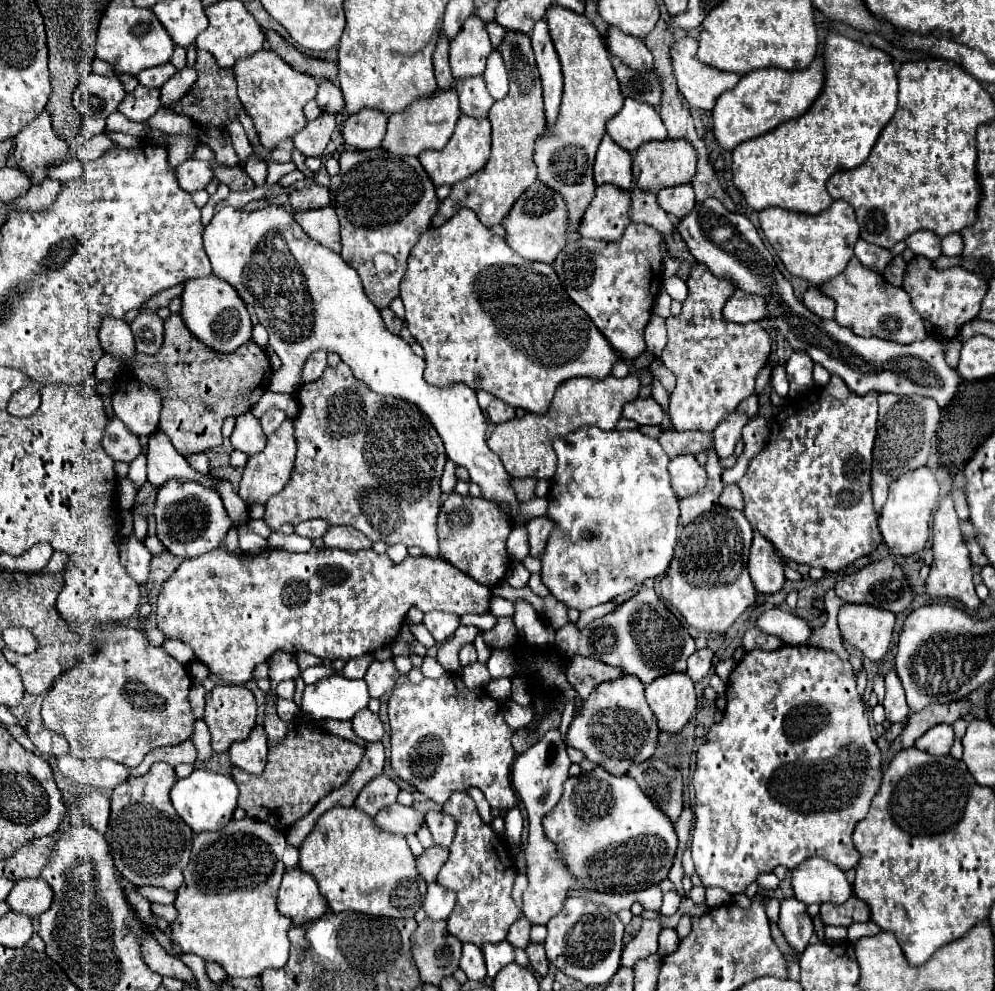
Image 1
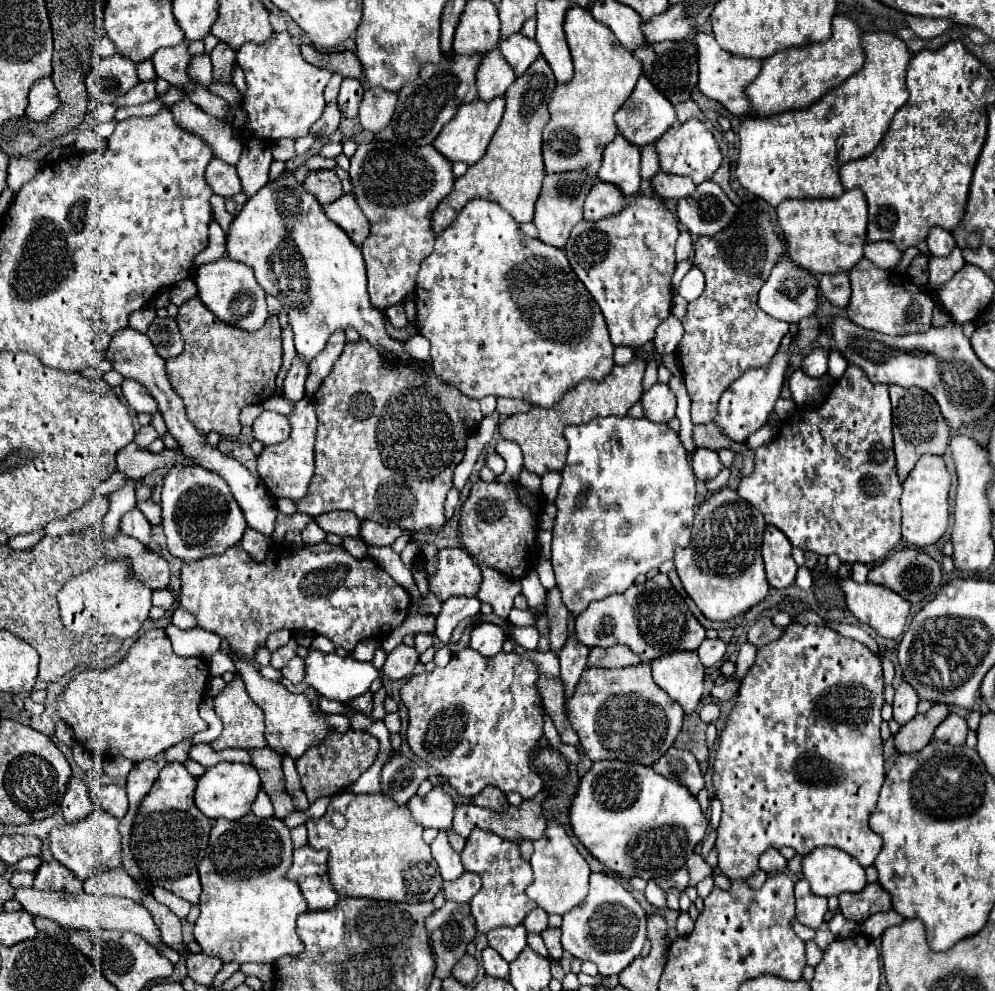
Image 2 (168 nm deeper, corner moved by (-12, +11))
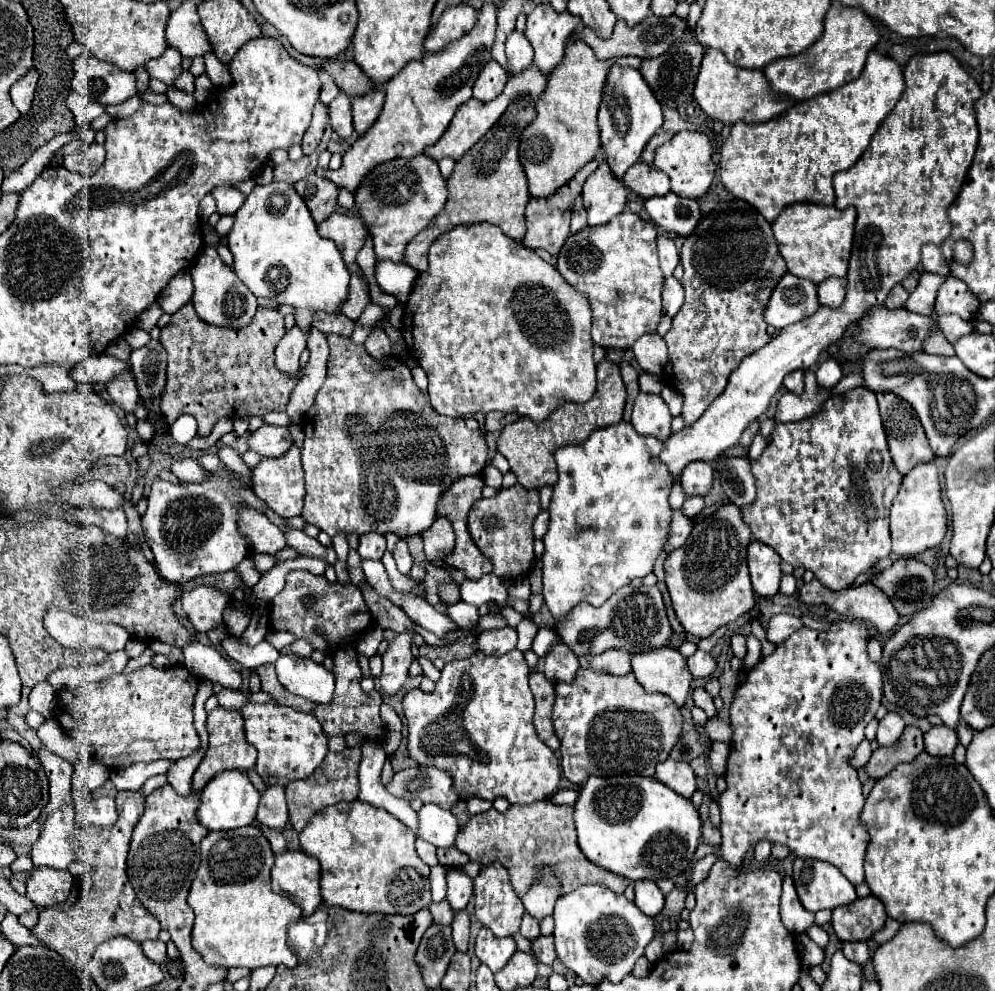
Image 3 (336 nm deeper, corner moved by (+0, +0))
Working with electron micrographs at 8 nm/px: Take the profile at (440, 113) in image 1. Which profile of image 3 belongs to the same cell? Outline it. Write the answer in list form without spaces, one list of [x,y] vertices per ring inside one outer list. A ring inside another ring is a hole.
[[[486,3],[478,11],[476,27],[466,37],[450,41],[440,53],[426,53],[422,61],[410,61],[386,83],[386,103],[378,121],[342,155],[342,167],[338,171],[328,171],[326,177],[354,195],[362,179],[376,165],[396,157],[414,157],[428,145],[434,145],[450,125],[456,109],[472,97],[472,85],[480,69],[492,59],[494,33],[496,5]]]

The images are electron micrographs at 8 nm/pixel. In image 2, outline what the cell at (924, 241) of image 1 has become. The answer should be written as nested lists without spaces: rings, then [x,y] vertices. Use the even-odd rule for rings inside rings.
[[[934,226],[934,228],[928,232],[926,244],[928,244],[928,250],[932,252],[932,256],[946,256],[946,254],[950,254],[950,250],[956,246],[952,234],[950,234],[948,230],[938,228],[938,226]]]

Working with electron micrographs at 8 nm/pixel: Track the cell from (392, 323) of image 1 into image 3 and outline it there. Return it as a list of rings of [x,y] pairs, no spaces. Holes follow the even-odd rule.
[[[380,327],[370,333],[370,337],[366,339],[364,347],[366,347],[368,355],[374,357],[374,359],[382,359],[382,357],[390,355],[390,339],[384,333],[384,329],[380,329]]]

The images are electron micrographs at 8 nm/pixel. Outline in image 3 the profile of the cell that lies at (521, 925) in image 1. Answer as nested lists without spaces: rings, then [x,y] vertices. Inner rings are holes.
[[[524,913],[524,917],[522,917],[522,925],[520,925],[520,933],[526,937],[526,939],[536,939],[538,935],[540,935],[540,923],[534,919],[534,917],[530,917],[528,913]]]

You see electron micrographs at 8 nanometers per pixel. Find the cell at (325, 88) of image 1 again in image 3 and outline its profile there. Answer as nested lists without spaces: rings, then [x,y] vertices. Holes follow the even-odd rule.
[[[340,93],[328,107],[328,115],[330,115],[330,125],[332,129],[342,137],[348,139],[354,133],[352,127],[352,109],[350,109],[350,97],[346,93]]]

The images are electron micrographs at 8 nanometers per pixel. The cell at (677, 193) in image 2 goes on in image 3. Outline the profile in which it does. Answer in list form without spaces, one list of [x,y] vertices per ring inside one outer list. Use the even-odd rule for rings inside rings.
[[[644,161],[634,163],[626,175],[624,175],[624,185],[640,195],[642,199],[650,199],[656,195],[666,195],[670,191],[670,183],[666,173],[658,171],[654,165],[648,165]]]

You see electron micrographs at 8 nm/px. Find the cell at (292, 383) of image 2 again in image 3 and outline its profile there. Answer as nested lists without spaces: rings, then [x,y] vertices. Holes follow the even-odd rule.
[[[294,325],[280,339],[280,343],[276,345],[276,367],[282,373],[290,375],[290,373],[300,371],[298,359],[300,359],[300,353],[304,351],[304,347],[306,347],[306,337],[308,337],[308,333],[304,329],[300,329],[298,325]]]

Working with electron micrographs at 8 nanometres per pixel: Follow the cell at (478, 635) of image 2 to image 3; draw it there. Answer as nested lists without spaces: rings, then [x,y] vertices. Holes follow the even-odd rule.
[[[514,627],[482,631],[476,639],[476,651],[504,655],[512,649],[516,649],[516,629]]]

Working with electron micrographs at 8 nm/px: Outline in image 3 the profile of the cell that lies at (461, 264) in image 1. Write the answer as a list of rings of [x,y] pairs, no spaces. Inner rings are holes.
[[[462,225],[432,243],[428,269],[414,283],[402,323],[408,353],[426,371],[430,403],[440,415],[516,411],[542,423],[564,403],[586,403],[594,395],[596,363],[592,359],[588,297],[574,291],[556,267],[506,237],[496,225]]]

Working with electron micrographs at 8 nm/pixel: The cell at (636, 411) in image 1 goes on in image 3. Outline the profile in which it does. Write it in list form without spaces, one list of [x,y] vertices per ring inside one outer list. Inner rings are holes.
[[[640,393],[636,397],[634,411],[632,411],[632,425],[634,425],[636,433],[652,435],[660,441],[666,441],[672,435],[670,423],[672,423],[670,409],[662,401],[660,395]]]

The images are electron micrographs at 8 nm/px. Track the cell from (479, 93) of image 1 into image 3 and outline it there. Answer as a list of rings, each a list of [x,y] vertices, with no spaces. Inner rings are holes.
[[[492,59],[482,69],[482,73],[478,75],[478,79],[474,83],[474,97],[478,97],[480,101],[496,99],[502,93],[504,85],[506,85],[506,79],[508,79],[506,71]]]

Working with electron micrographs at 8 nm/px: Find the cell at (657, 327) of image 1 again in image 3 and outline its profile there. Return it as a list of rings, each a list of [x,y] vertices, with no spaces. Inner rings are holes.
[[[658,333],[642,335],[632,345],[632,351],[634,351],[634,357],[636,357],[640,369],[646,371],[646,373],[652,373],[652,375],[660,375],[666,361],[668,361],[666,343]]]

